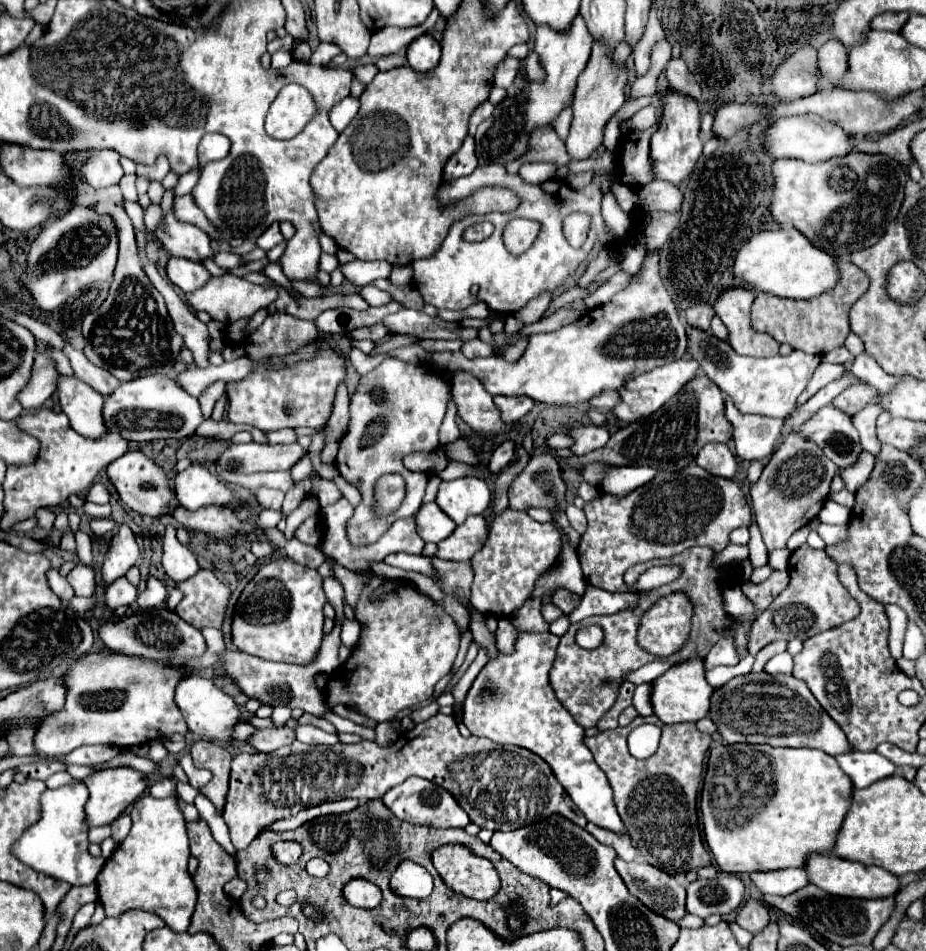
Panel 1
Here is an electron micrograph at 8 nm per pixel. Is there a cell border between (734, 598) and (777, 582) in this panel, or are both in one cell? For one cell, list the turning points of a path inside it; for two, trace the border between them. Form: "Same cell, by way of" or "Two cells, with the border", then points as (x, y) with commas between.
Two cells, with the border (741, 585), (743, 593), (755, 603), (757, 614)

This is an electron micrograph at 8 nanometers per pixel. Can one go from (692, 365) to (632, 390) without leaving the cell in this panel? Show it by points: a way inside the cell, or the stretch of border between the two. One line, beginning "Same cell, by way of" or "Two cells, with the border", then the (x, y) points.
Same cell, by way of (663, 382)

